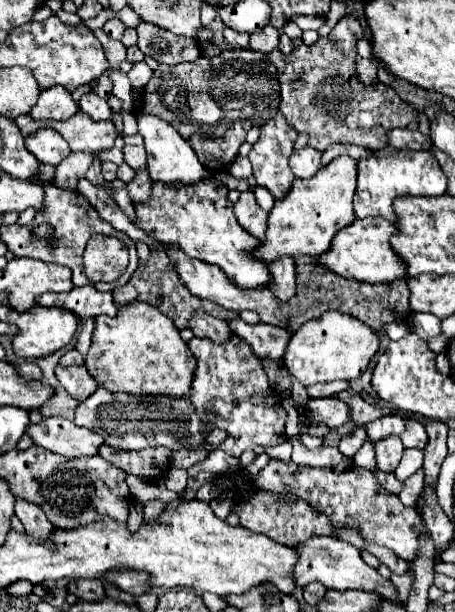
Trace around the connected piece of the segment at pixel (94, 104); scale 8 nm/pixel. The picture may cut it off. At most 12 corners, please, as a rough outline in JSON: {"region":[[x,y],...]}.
{"region":[[93,92],[81,98],[79,108],[93,120],[113,120],[107,100]]}

